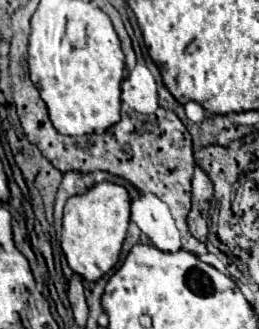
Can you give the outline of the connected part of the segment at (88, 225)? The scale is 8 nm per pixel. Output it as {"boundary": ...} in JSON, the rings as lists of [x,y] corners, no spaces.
{"boundary":[[[112,182],[94,184],[88,192],[72,196],[64,206],[64,224],[62,224],[62,250],[66,254],[68,266],[72,272],[80,274],[86,282],[100,280],[110,272],[122,250],[130,222],[130,198],[124,186]]]}

